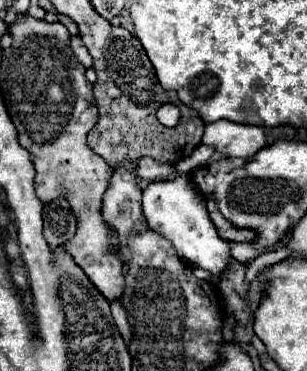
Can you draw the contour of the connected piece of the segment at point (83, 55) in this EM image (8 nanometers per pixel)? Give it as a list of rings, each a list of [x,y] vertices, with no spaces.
[[[71,38],[71,48],[73,48],[73,52],[75,52],[77,60],[79,60],[85,68],[91,68],[93,60],[91,60],[91,56],[89,56],[89,52],[87,52],[85,44],[81,42],[81,38]]]

